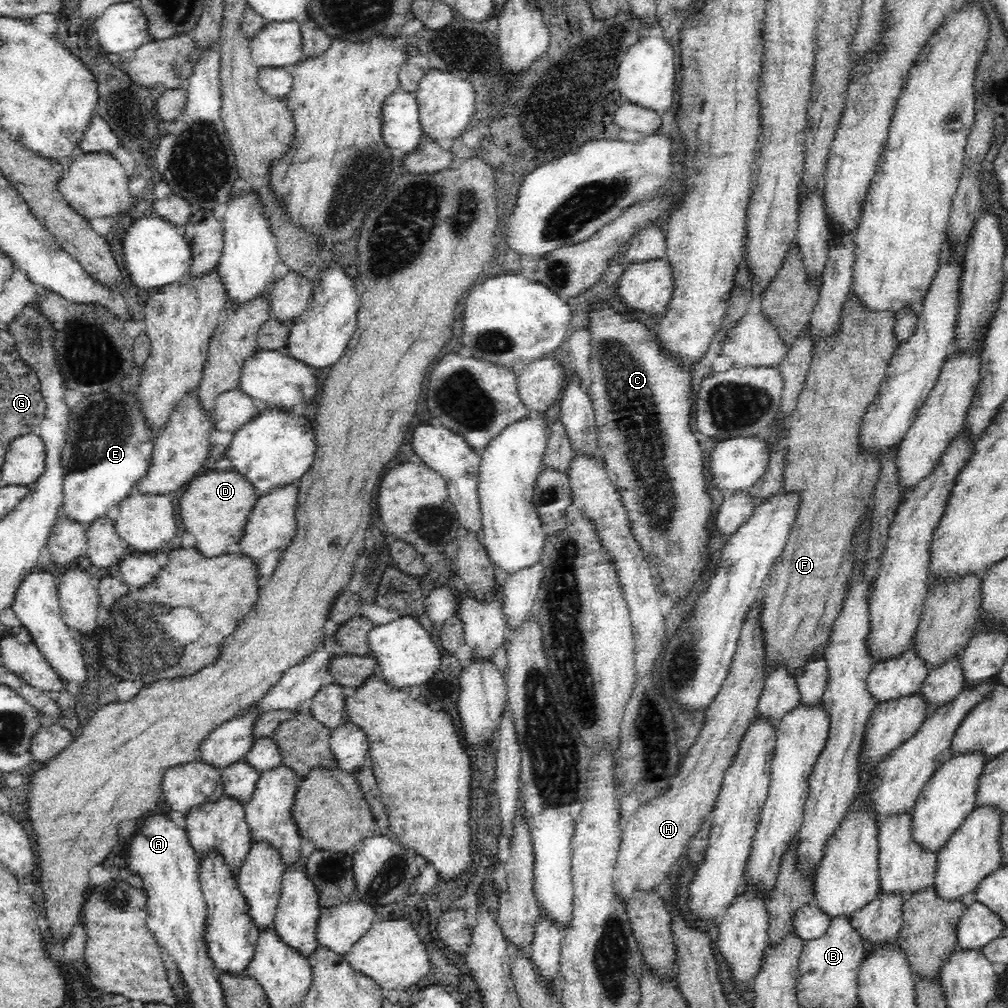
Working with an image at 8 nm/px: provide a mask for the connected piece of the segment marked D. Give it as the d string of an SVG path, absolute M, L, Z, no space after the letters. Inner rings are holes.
M216 471L200 472L188 482L188 488L182 498L180 498L180 516L182 524L188 533L194 536L194 547L208 558L220 556L227 552L228 546L236 544L244 534L244 526L248 522L248 514L254 508L258 500L258 495L254 490L254 485L250 484L244 477L241 477L236 471Z

